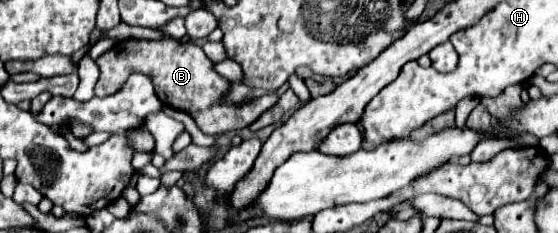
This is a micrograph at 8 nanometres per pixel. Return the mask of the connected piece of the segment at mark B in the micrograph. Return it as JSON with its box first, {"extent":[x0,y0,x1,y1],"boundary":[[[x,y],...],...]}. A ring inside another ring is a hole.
{"extent":[95,39,279,135],"boundary":[[[125,39],[119,41],[107,53],[103,53],[95,63],[99,67],[99,81],[95,85],[97,97],[107,97],[119,91],[133,71],[143,73],[153,81],[155,93],[161,99],[161,103],[187,111],[205,135],[221,135],[227,131],[239,131],[243,127],[249,127],[279,99],[277,93],[267,93],[241,107],[237,103],[219,105],[219,99],[229,91],[231,83],[213,71],[213,63],[205,57],[201,47],[191,41],[181,43],[177,39],[157,39],[157,41]]]}

